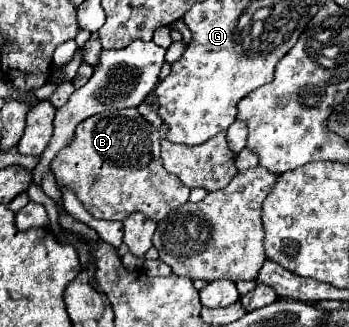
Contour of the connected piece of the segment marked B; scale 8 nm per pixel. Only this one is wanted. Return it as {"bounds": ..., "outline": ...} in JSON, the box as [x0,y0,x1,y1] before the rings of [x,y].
{"bounds":[51,109,191,221],"outline":[[[137,109],[105,111],[79,123],[75,129],[75,139],[51,161],[51,173],[55,175],[57,187],[67,187],[69,191],[73,191],[75,197],[95,219],[123,221],[131,213],[141,211],[145,217],[161,221],[163,217],[167,217],[169,211],[187,203],[191,191],[179,181],[179,177],[165,171],[159,157],[159,131],[149,121],[145,121]]]}

